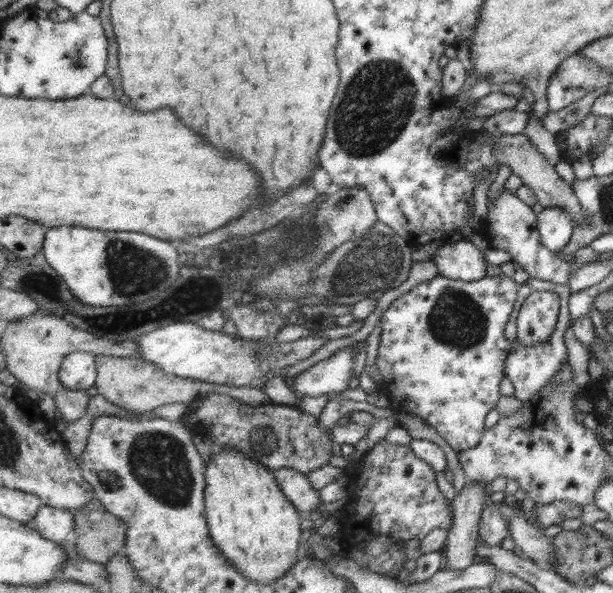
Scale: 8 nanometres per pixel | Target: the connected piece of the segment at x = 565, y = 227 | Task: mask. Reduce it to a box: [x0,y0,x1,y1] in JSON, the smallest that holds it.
[536,206,572,254]

